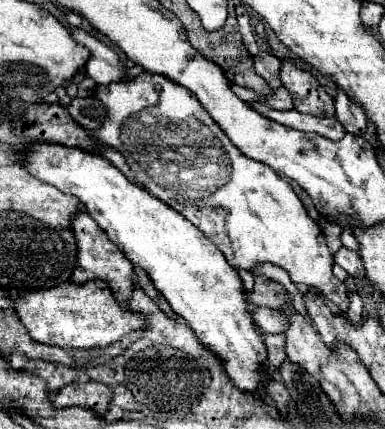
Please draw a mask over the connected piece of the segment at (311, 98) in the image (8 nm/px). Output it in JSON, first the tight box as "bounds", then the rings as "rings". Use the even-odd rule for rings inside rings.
{"bounds":[282,60,334,116],"rings":[[[290,60],[282,62],[282,86],[294,94],[294,108],[312,116],[334,116],[334,100],[318,84],[316,76],[296,68]]]}

